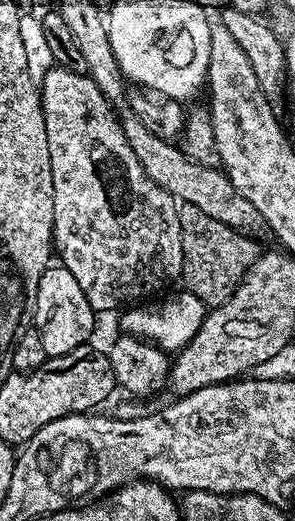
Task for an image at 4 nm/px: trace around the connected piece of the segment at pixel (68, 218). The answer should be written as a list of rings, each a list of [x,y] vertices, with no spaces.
[[[54,65],[43,77],[41,83],[41,101],[43,103],[43,119],[45,120],[45,132],[49,136],[49,164],[53,168],[53,239],[54,249],[61,257],[62,265],[66,266],[69,272],[73,272],[73,280],[81,284],[81,292],[89,300],[92,310],[115,310],[126,307],[128,304],[138,303],[140,300],[150,299],[150,294],[158,290],[166,291],[170,282],[178,283],[183,272],[183,245],[181,244],[181,220],[179,219],[179,206],[176,198],[169,192],[165,192],[141,168],[141,160],[133,156],[133,148],[129,148],[129,140],[125,140],[125,132],[119,123],[119,115],[109,100],[97,88],[97,84],[86,74],[67,71],[65,68]]]

